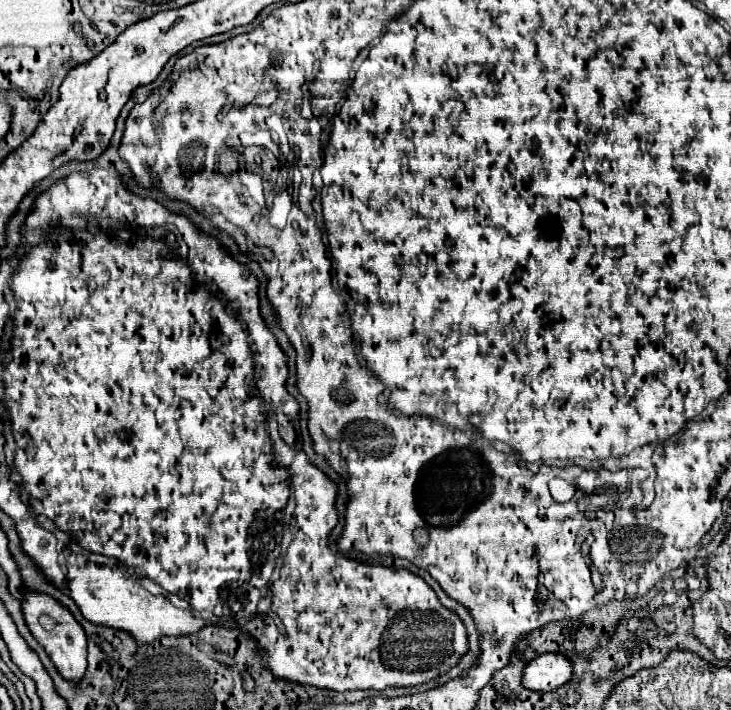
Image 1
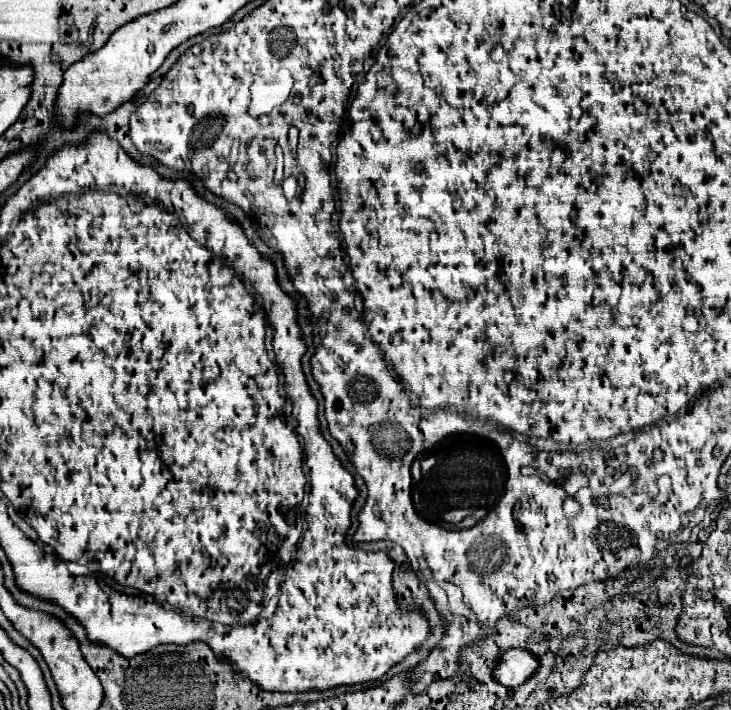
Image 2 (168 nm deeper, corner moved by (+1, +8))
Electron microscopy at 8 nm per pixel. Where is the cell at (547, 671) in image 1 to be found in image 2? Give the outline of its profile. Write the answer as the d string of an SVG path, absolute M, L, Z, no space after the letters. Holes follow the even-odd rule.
M504 650L494 668L494 678L506 688L516 688L524 684L538 668L538 660L526 650Z

